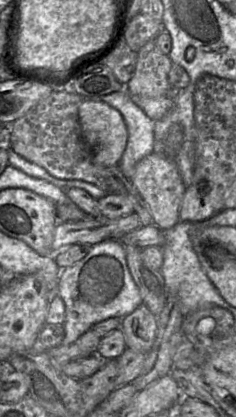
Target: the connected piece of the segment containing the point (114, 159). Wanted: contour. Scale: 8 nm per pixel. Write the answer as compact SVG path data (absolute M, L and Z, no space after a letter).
M83 100L79 123L82 135L94 140L94 162L102 166L119 165L128 141L122 114L105 102Z

